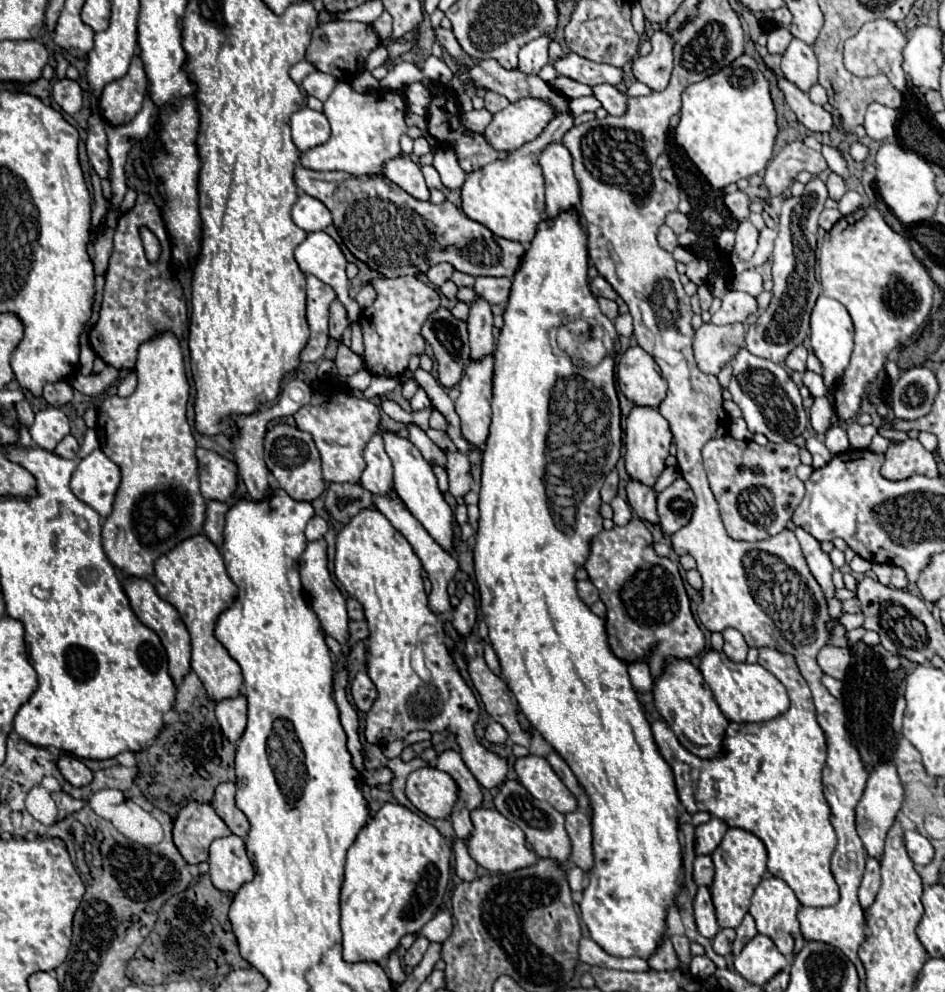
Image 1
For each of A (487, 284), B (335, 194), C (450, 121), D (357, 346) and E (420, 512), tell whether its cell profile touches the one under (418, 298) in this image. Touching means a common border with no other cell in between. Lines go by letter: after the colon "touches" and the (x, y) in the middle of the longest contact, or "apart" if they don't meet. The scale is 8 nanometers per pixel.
A: apart
B: touches (398, 276)
C: apart
D: touches (362, 337)
E: apart

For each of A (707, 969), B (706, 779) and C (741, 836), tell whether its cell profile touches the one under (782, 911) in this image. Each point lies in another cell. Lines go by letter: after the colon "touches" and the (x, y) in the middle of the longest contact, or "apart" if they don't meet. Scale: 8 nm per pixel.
A: apart
B: touches (787, 886)
C: touches (753, 892)

